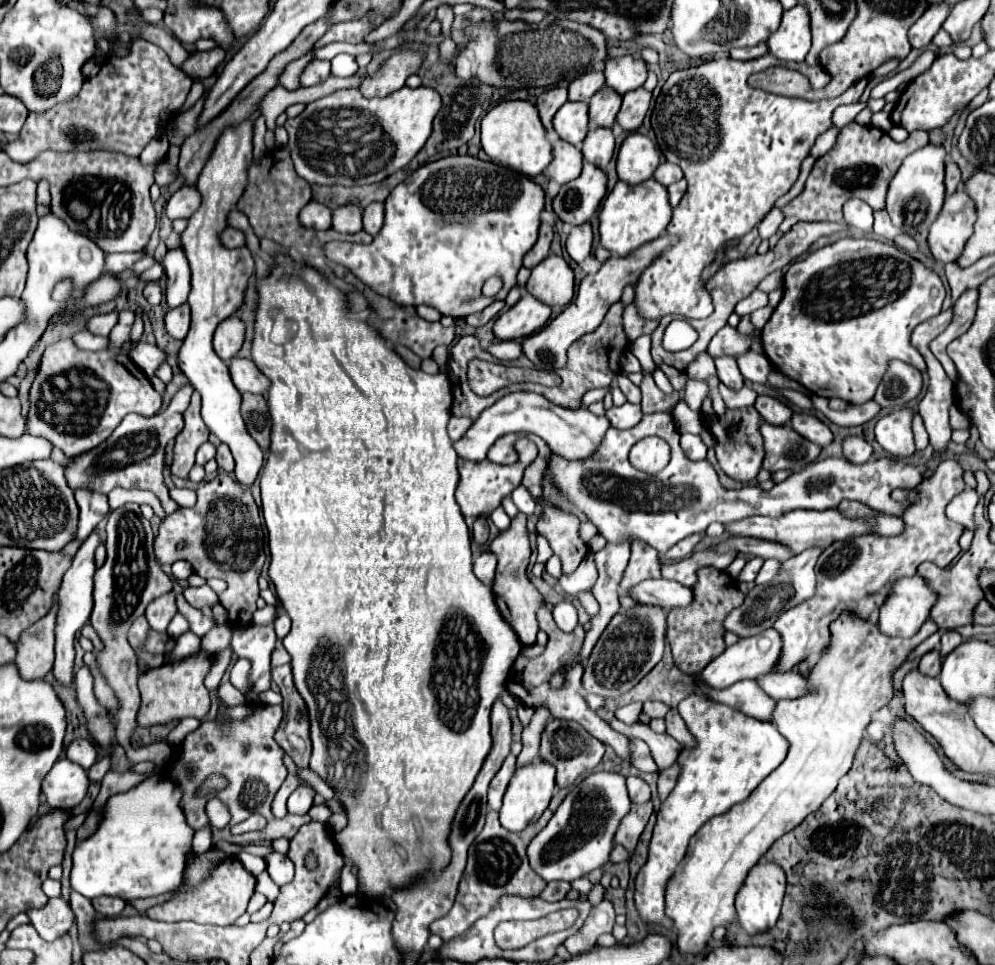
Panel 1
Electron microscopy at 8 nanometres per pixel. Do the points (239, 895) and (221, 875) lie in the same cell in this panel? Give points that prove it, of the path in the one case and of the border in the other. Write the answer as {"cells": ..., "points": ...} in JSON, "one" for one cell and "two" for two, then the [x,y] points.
{"cells":"one","points":[[226,888]]}

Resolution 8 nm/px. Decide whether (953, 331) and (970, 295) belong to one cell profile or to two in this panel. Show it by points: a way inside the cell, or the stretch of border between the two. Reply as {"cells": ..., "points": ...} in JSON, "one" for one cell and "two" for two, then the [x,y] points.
{"cells":"one","points":[[961,310]]}

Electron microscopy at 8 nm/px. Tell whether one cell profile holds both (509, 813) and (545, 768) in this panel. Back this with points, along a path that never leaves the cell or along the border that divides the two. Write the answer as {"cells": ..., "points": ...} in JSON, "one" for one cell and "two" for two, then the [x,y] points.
{"cells":"one","points":[[533,792]]}

